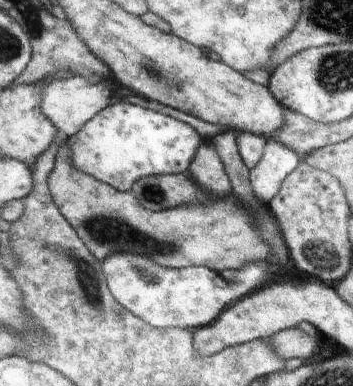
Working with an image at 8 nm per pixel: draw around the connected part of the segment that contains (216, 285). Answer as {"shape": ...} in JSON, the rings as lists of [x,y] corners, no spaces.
{"shape":[[[131,252],[113,253],[113,255],[105,257],[101,263],[103,263],[102,269],[105,271],[109,291],[117,303],[123,305],[127,311],[131,311],[135,317],[141,317],[145,323],[159,328],[179,327],[192,330],[205,327],[205,325],[213,323],[234,302],[253,293],[257,287],[263,287],[265,283],[269,283],[269,273],[264,262],[249,263],[247,267],[241,267],[234,273],[233,281],[225,280],[220,273],[205,266],[165,267],[165,265],[159,265],[157,261],[153,261],[151,257],[135,255]]]}

